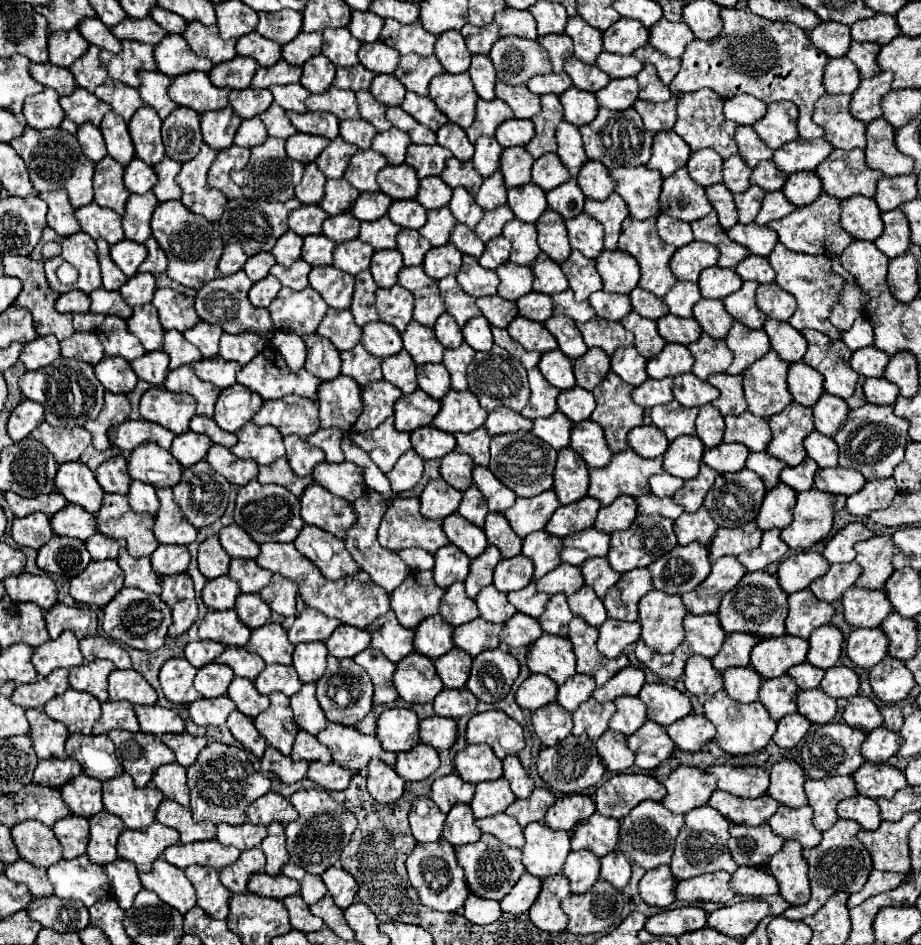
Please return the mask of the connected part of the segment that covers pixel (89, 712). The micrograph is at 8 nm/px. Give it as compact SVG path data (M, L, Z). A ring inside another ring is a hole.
M68 689L62 695L56 695L44 705L44 711L54 719L66 725L70 733L90 735L94 723L100 719L102 709L90 693Z

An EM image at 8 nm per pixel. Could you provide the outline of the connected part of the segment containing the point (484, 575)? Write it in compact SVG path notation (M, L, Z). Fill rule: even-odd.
M492 545L478 559L472 561L470 575L464 581L468 597L474 599L482 587L492 583L492 573L494 573L494 567L498 565L498 561L500 561L500 551L496 551L496 547L492 547Z

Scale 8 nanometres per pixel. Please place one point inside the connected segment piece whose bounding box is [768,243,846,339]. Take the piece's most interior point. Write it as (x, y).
(810, 278)

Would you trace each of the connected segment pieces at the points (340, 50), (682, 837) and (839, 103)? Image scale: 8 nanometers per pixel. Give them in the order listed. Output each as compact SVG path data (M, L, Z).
M326 29L322 53L336 65L336 67L352 67L358 63L358 49L360 41L350 35L348 29Z
M710 805L692 809L686 813L686 825L680 829L678 839L676 839L676 849L672 855L672 875L682 881L682 879L690 879L696 875L704 875L704 873L716 873L716 871L726 871L726 873L734 873L738 869L738 865L732 861L730 851L728 851L728 827L730 823Z
M822 95L816 101L814 123L824 129L824 139L828 139L834 149L864 149L866 125L850 115L848 103L850 95Z

